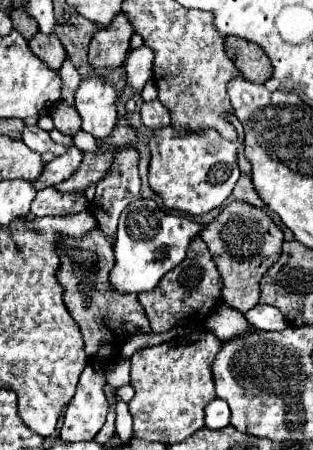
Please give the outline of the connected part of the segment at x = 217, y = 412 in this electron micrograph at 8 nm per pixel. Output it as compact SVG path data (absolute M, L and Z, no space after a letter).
M215 398L205 406L205 426L211 430L229 426L229 406L223 400Z

